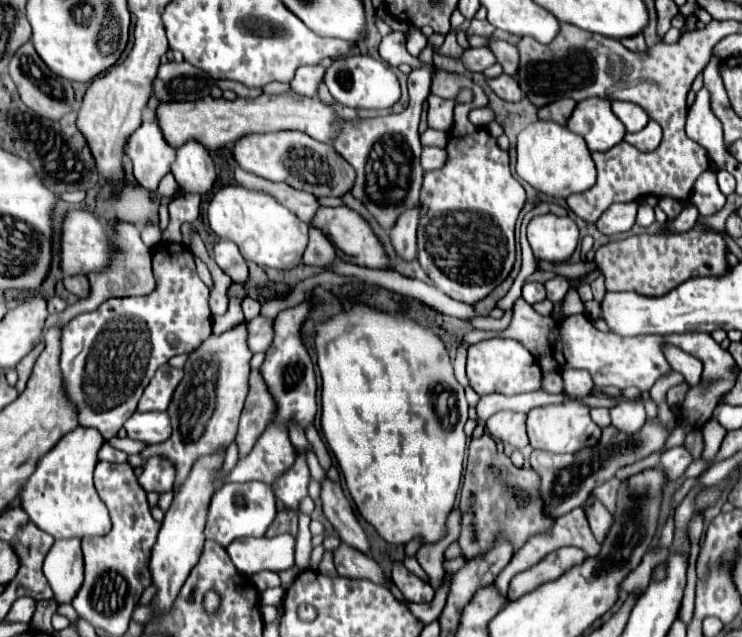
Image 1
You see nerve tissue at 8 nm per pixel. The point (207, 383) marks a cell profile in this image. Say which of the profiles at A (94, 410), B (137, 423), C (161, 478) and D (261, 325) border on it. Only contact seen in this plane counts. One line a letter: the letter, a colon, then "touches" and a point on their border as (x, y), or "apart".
A: touches (201, 343)
B: touches (170, 434)
C: touches (169, 462)
D: touches (246, 338)

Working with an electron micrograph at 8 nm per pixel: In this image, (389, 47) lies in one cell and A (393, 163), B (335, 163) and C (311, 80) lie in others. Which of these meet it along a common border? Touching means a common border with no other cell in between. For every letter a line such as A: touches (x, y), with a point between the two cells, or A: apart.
A: touches (418, 64)
B: apart
C: apart

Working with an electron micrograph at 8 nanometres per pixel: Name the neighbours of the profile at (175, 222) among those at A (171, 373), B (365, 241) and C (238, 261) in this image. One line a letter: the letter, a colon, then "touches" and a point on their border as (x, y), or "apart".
A: apart
B: apart
C: apart

